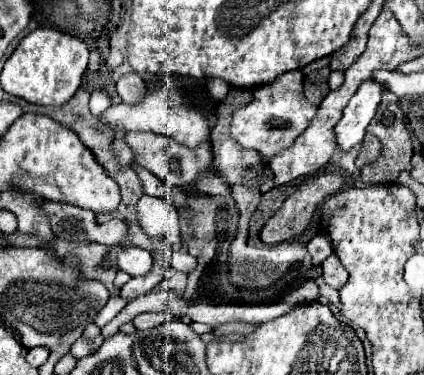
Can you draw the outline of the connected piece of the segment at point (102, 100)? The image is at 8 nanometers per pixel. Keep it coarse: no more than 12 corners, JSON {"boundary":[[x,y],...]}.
{"boundary":[[94,91],[90,97],[90,111],[102,117],[110,107],[104,91]]}

